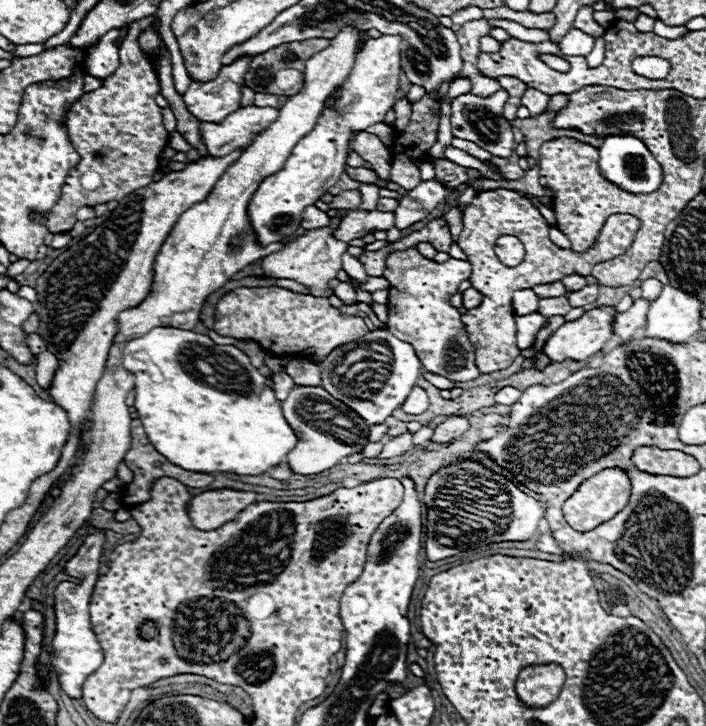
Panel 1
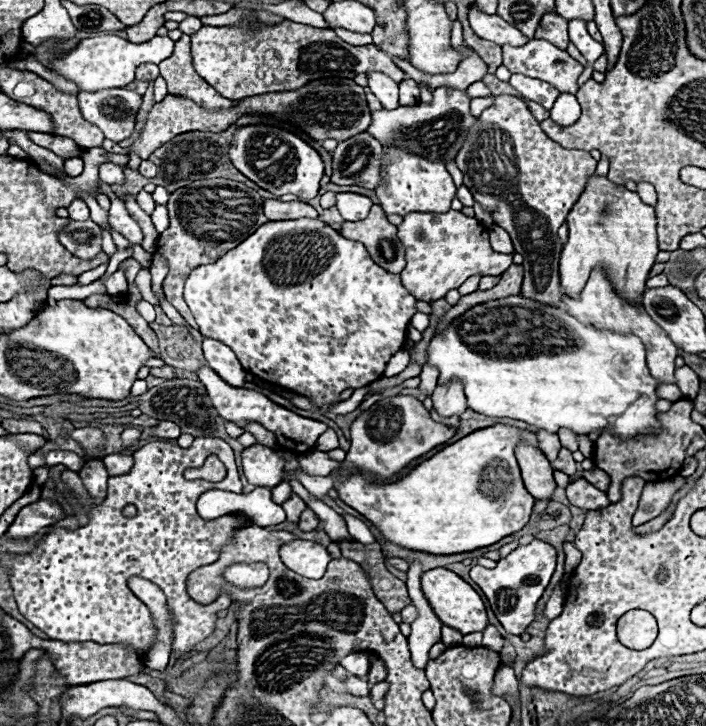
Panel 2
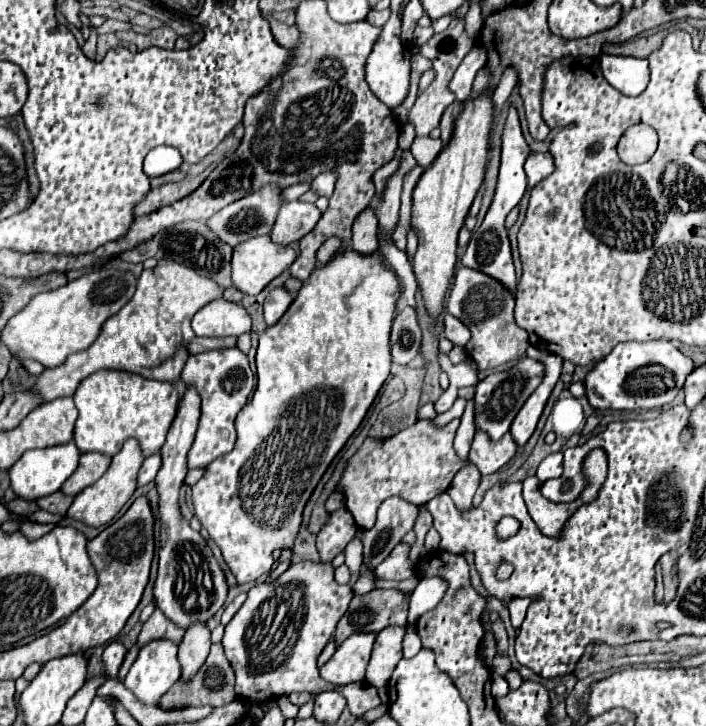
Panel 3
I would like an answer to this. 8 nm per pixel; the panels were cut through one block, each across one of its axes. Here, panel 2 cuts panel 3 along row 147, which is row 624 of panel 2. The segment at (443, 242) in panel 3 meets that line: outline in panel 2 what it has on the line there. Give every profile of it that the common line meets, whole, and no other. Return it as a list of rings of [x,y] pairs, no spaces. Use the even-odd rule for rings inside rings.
[[[432,568],[422,574],[422,592],[428,598],[428,602],[432,604],[434,612],[442,620],[442,624],[456,628],[462,634],[482,632],[488,626],[486,608],[484,608],[480,594],[468,582],[464,582],[458,574],[446,570],[446,568]]]

